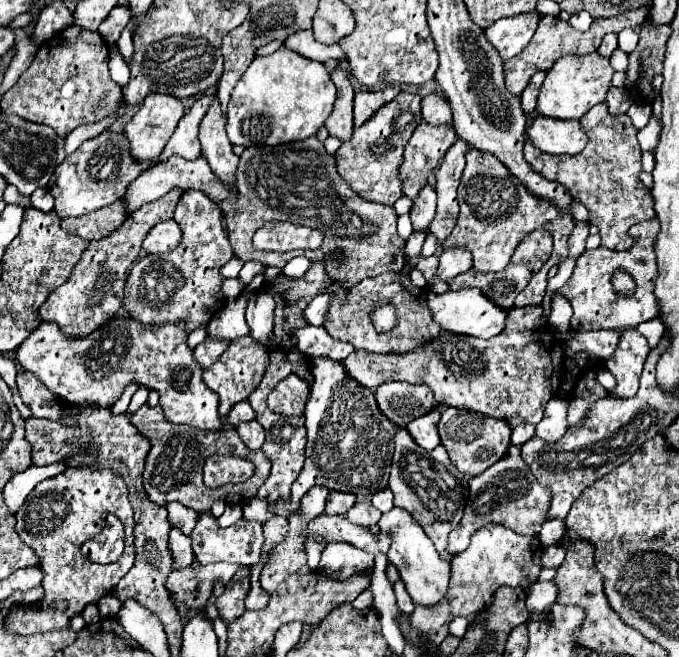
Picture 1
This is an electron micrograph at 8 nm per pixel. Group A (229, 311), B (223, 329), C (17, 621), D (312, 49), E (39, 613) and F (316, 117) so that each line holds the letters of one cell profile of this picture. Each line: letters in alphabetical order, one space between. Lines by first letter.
A B
C E
D
F

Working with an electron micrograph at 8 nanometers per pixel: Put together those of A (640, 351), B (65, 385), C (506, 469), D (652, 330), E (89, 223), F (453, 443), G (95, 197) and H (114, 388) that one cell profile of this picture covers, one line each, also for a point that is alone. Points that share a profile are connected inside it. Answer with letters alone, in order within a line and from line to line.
A
B H
C
D
E
F
G

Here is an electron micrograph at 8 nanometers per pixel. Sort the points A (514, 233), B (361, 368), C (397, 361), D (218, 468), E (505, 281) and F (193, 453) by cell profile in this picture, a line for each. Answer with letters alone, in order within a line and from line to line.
A
B C
D
E
F

